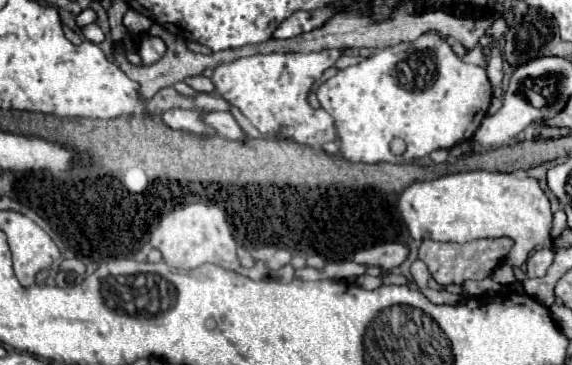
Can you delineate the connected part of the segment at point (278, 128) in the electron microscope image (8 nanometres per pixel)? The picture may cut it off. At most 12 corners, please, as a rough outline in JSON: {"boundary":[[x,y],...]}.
{"boundary":[[339,49],[223,63],[217,93],[261,133],[321,147],[333,119],[307,93]]}

